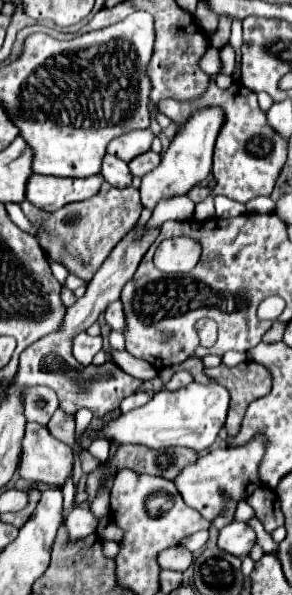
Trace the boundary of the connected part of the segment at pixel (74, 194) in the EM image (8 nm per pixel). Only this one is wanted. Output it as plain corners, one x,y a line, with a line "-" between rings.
32,175
26,185
26,199
42,211
56,211
72,201
90,199
98,193
104,179
98,175
76,179
76,177
54,177
54,175

